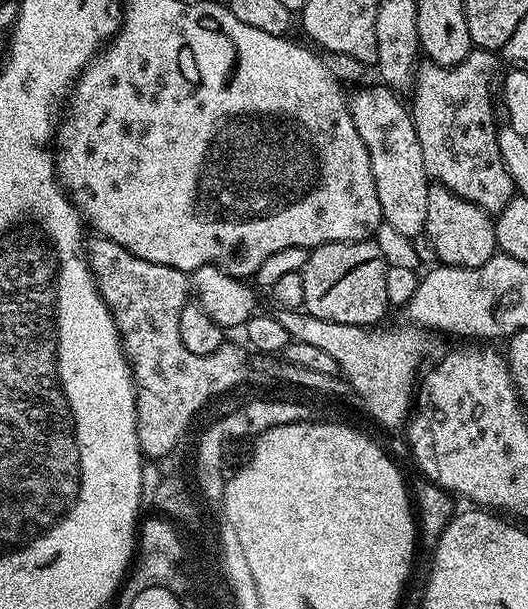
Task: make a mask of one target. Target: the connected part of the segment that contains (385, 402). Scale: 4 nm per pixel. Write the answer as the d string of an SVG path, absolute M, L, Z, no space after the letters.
M280 309L277 317L285 328L285 332L289 332L291 341L300 342L301 344L313 344L316 348L321 348L321 352L327 353L328 356L333 356L333 360L339 365L339 374L351 385L351 394L363 401L364 408L381 425L400 425L399 427L402 427L408 421L415 400L415 383L422 369L423 363L421 364L421 362L425 354L426 333L420 327L405 324L403 328L379 330L383 328L337 324L333 320L321 320L317 316L304 312L302 309Z

